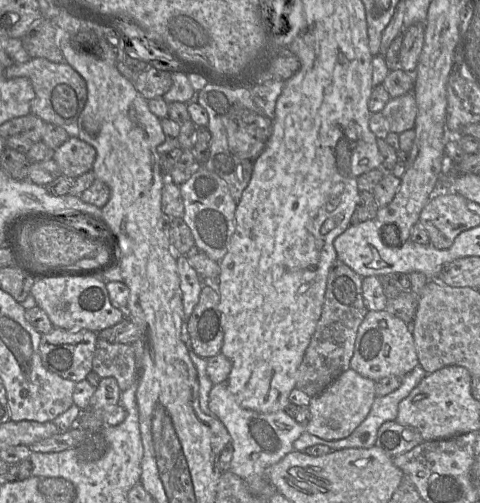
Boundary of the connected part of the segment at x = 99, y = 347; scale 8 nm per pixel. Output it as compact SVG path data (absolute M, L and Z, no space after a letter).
M97 337L96 349L92 360L92 371L99 375L100 378L116 379L121 392L127 390L138 375L133 346L129 344L110 343Z

